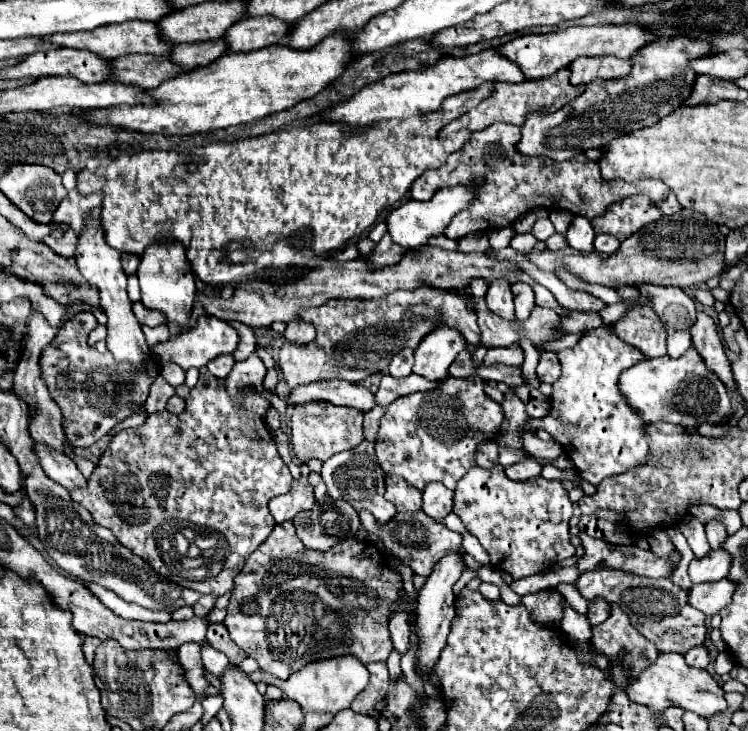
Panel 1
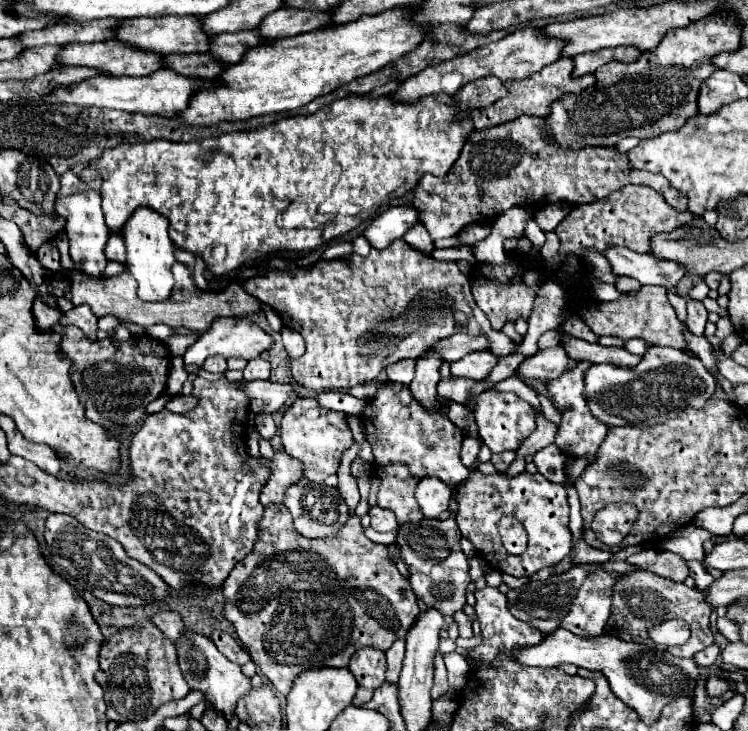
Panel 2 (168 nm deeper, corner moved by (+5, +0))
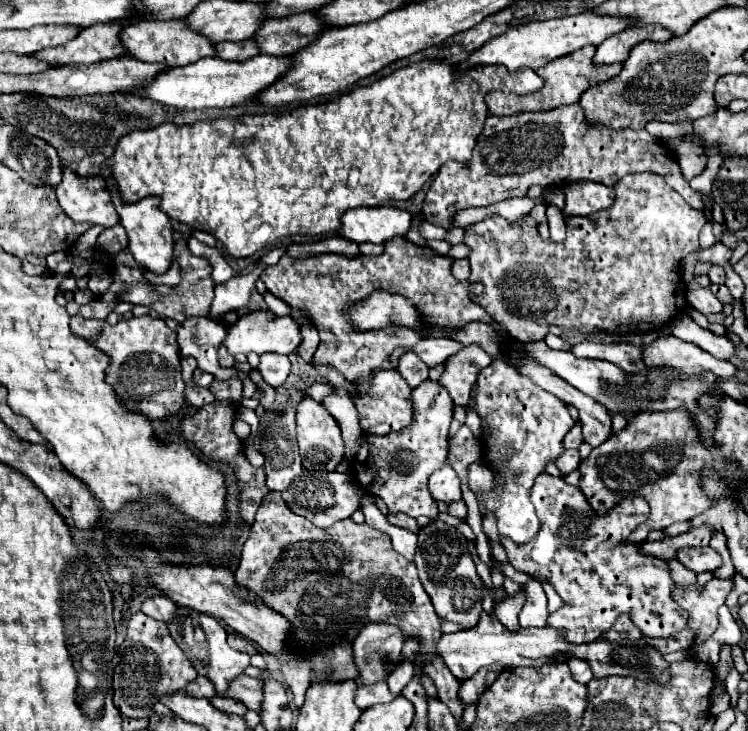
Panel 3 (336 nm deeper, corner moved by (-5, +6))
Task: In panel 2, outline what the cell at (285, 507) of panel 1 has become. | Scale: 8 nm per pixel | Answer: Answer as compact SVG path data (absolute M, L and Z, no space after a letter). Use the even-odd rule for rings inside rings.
M276 450L274 458L270 460L270 478L266 480L262 492L260 492L260 502L266 504L280 504L286 488L290 484L296 484L302 478L302 464L298 460L290 458L286 452Z

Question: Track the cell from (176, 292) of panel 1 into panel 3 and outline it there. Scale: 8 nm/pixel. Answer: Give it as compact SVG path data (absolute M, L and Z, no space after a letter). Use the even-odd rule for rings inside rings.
M112 194L112 202L120 216L120 224L126 228L126 234L130 240L128 250L132 252L134 260L158 276L166 274L166 270L170 268L172 256L174 256L174 228L172 228L170 218L160 210L160 198L148 196L140 202L126 204L120 200L118 194Z

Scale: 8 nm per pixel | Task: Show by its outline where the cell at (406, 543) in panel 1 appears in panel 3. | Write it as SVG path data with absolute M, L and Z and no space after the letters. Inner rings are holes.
M432 520L428 526L418 532L418 548L414 564L420 574L420 582L428 592L438 616L464 624L466 628L474 626L482 614L482 582L476 572L476 564L468 550L468 540L460 536L452 526L442 520Z

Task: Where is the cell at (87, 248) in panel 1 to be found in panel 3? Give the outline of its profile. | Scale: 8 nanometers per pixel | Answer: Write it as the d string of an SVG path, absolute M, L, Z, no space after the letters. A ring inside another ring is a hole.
M64 170L64 180L56 186L56 196L72 220L86 220L104 230L114 228L120 220L104 178L78 178L74 172Z

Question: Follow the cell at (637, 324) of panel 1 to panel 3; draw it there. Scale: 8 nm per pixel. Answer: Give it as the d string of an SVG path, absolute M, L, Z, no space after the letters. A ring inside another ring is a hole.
M640 172L640 174L632 174L632 176L624 176L620 182L616 182L614 186L616 192L616 202L612 206L608 206L608 210L598 210L596 214L590 216L572 216L566 220L566 240L556 244L552 240L542 240L538 234L536 224L532 222L530 216L526 216L520 222L508 222L500 216L492 216L486 218L478 224L468 226L464 244L470 246L470 280L482 282L484 292L480 296L474 296L474 300L484 306L488 310L488 314L492 314L492 318L516 340L520 342L534 342L534 340L544 340L544 336L548 334L548 326L556 324L562 330L580 330L580 332L592 332L592 330L602 330L602 332L610 332L610 334L646 334L646 332L658 332L664 330L672 318L676 318L676 314L680 314L684 310L686 304L686 288L684 288L684 280L680 274L680 262L682 258L686 258L690 252L698 250L698 232L704 226L704 212L702 210L694 210L674 188L670 188L664 178L660 178L654 172Z

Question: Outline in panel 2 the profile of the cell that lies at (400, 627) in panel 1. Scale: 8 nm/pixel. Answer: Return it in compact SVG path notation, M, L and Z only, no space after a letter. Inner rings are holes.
M396 640L392 644L392 648L386 652L388 658L388 670L386 670L386 682L388 684L396 684L398 676L400 676L400 668L402 668L402 660L404 660L404 642Z

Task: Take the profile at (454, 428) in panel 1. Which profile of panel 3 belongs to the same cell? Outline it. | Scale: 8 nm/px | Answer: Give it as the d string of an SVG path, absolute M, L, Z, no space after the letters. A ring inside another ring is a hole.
M380 370L380 372L376 372L374 378L372 378L370 392L364 394L364 396L358 394L354 404L358 408L360 426L368 434L384 436L384 434L402 430L408 424L412 424L412 414L414 414L414 410L412 410L412 388L408 386L408 382L404 382L404 378L400 378L400 374L396 370Z

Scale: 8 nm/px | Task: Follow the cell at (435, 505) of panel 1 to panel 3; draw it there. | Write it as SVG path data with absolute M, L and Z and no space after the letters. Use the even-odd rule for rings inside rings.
M442 466L440 470L436 470L430 476L430 494L436 502L458 502L462 498L462 490L460 490L460 478L456 478L456 472L452 470L452 466Z

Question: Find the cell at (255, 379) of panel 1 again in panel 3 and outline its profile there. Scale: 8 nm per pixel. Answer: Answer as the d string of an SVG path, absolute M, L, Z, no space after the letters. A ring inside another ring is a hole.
M264 354L264 356L260 356L258 370L260 370L264 382L278 388L286 382L286 378L290 374L290 360L284 354Z

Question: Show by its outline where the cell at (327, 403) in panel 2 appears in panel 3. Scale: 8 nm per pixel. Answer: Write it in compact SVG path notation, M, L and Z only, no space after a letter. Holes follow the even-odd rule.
M312 384L312 386L308 386L306 390L304 390L304 394L310 394L314 400L318 400L318 402L322 402L322 398L324 396L328 396L328 394L332 394L332 386L330 384Z

